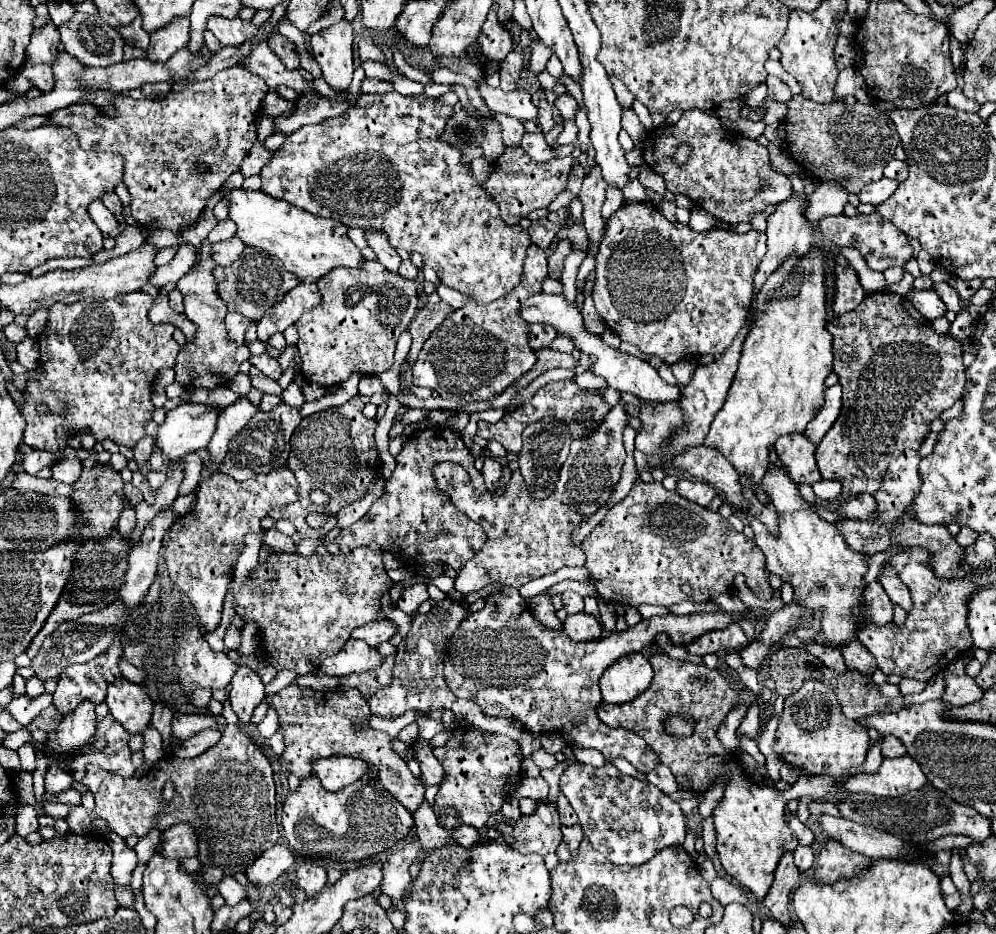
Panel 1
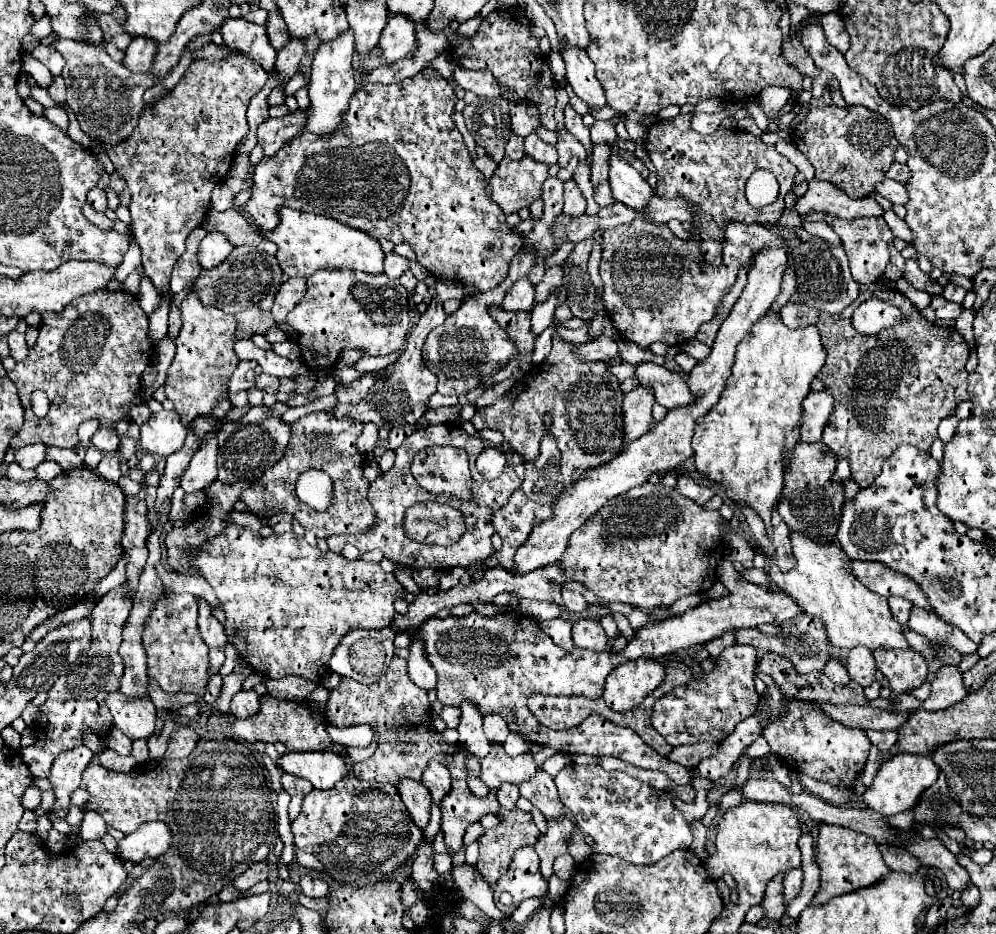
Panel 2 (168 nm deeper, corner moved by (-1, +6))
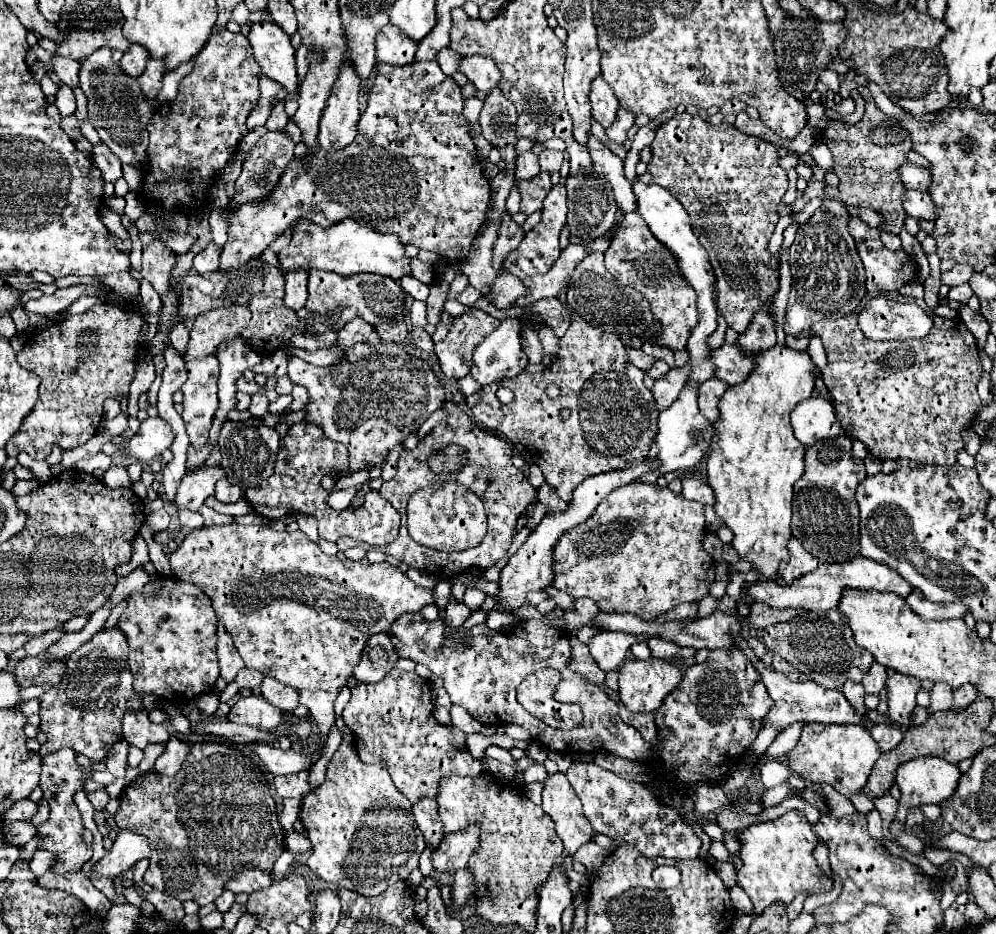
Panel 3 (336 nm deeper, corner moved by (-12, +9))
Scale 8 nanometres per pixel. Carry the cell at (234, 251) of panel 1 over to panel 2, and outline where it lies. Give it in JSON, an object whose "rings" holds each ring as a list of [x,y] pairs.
{"rings":[[[210,232],[206,238],[200,242],[198,248],[198,262],[204,270],[216,268],[220,262],[228,258],[228,254],[234,250],[234,246],[228,242],[228,238],[220,232]]]}

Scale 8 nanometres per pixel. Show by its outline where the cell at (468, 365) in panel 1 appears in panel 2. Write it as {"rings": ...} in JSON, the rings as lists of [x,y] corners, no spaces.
{"rings":[[[520,250],[512,262],[510,262],[510,272],[508,278],[496,286],[494,290],[488,290],[484,294],[476,294],[476,296],[468,296],[462,306],[450,314],[446,318],[444,324],[436,326],[428,336],[426,336],[426,344],[422,348],[422,358],[424,364],[428,364],[428,368],[432,368],[432,372],[438,378],[438,392],[446,394],[446,396],[462,396],[474,388],[478,388],[478,382],[484,376],[494,374],[498,368],[504,368],[508,364],[508,360],[512,356],[516,356],[516,346],[514,342],[508,338],[508,334],[498,326],[496,320],[490,318],[488,314],[488,304],[496,304],[500,306],[500,302],[504,300],[506,290],[520,278],[526,278],[532,264],[536,262],[536,256],[528,250]]]}

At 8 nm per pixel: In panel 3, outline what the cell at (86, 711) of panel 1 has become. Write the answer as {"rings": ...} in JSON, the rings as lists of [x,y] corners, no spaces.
{"rings":[[[119,739],[117,743],[113,743],[113,747],[107,751],[105,755],[105,765],[107,765],[107,771],[113,775],[113,777],[119,777],[123,779],[125,777],[125,769],[127,769],[127,741]]]}

